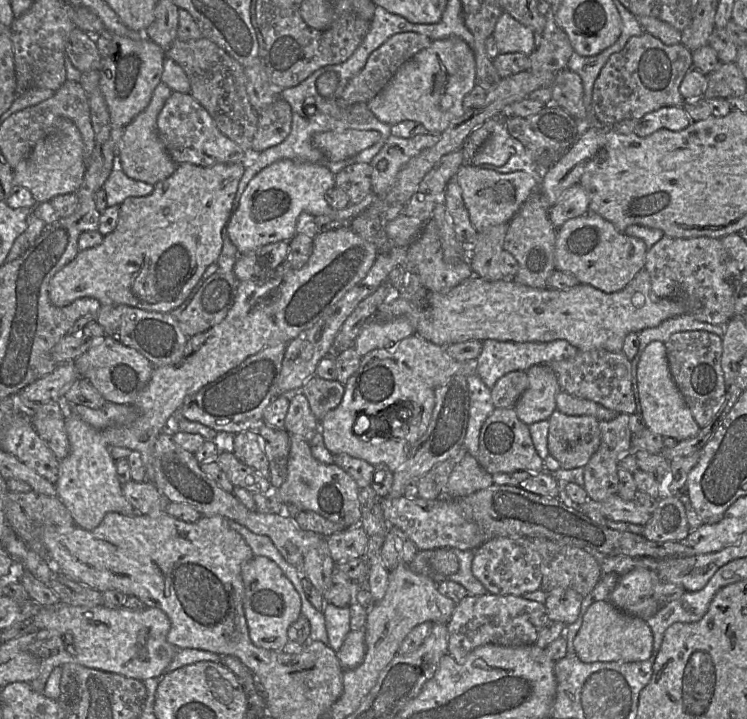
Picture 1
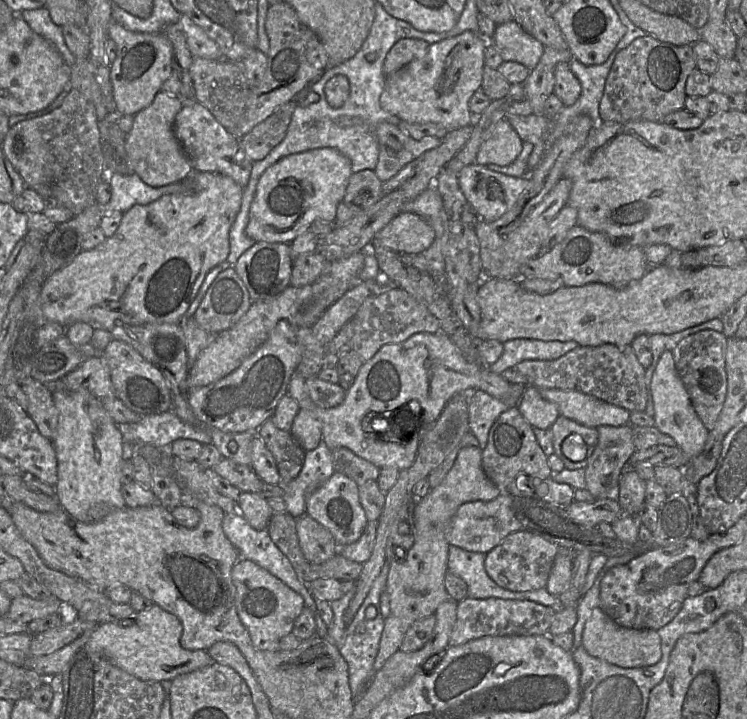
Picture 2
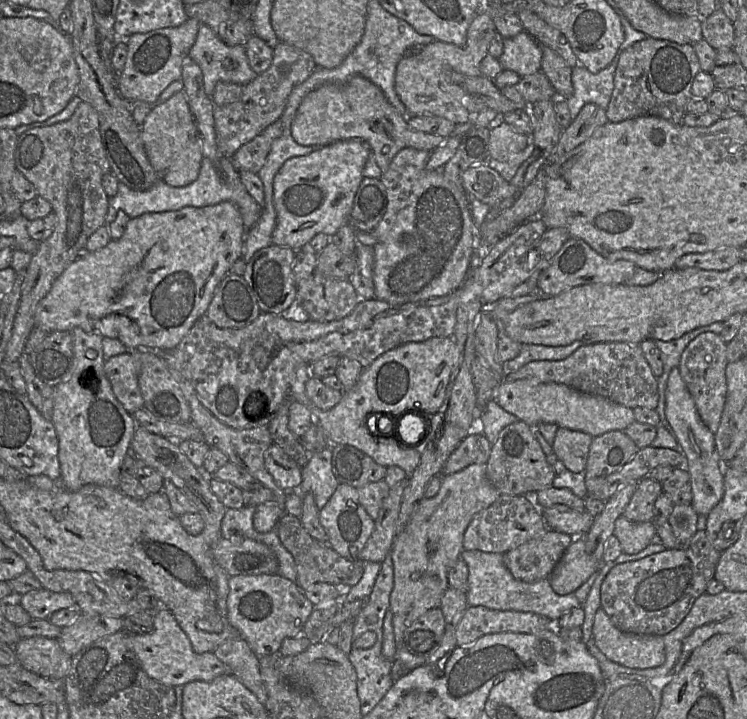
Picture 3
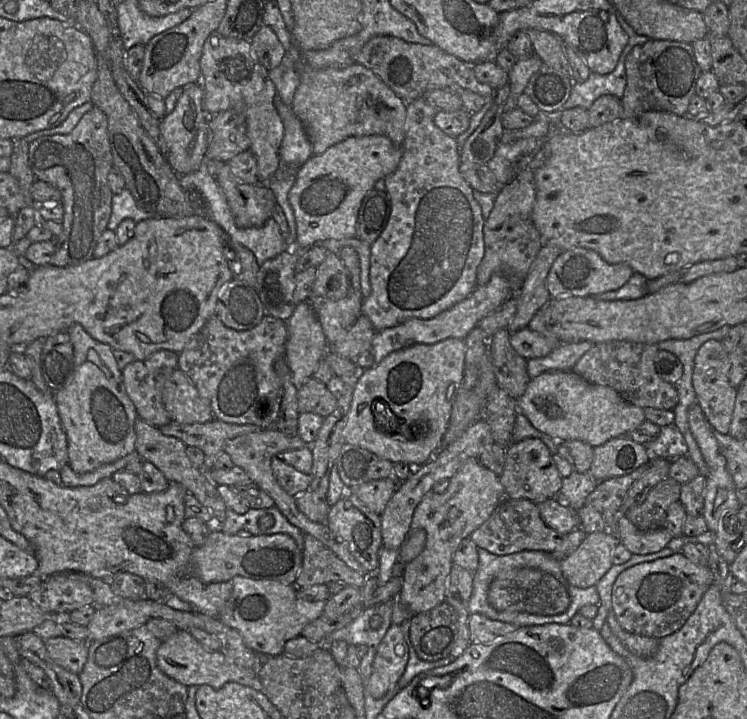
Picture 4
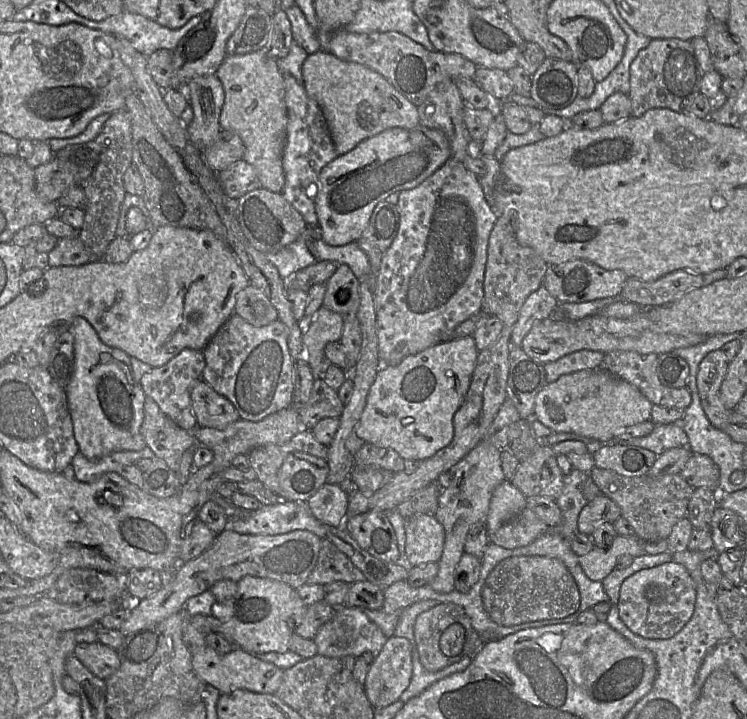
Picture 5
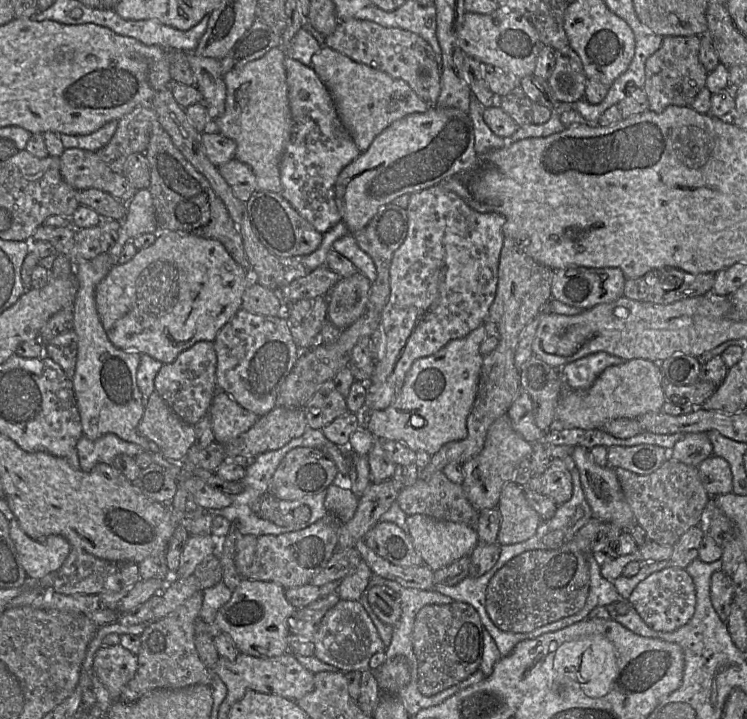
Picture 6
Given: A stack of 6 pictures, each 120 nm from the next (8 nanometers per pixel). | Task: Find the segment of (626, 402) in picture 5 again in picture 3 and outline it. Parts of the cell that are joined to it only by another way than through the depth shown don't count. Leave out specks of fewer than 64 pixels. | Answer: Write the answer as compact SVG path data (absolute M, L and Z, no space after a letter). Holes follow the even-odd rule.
M502 381L494 389L493 400L533 429L540 423L552 423L558 427L585 432L593 438L613 430L624 431L636 421L633 409L629 407L553 382Z

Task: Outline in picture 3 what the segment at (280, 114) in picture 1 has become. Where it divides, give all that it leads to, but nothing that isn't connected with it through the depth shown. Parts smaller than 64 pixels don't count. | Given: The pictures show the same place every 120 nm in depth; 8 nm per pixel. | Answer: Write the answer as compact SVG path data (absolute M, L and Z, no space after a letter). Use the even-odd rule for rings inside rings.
M278 119L237 150L231 159L233 166L239 171L258 174L266 162L272 143L282 133L283 124Z

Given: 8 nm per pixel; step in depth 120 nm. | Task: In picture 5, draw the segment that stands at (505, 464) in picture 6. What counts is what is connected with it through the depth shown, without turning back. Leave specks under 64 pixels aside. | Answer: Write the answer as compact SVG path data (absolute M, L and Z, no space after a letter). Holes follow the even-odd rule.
M483 439L453 467L452 482L438 498L438 508L434 516L444 528L445 540L441 558L437 562L438 573L428 584L438 593L449 593L454 590L454 573L465 553L466 536L473 525L485 522L492 494L495 488L505 480L501 466L501 451L502 449Z

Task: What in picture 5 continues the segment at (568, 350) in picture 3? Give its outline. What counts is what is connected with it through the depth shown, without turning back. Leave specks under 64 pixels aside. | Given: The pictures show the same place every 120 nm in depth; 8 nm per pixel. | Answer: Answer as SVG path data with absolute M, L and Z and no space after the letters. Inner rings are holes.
M579 350L558 360L544 364L547 382L556 381L560 376L586 369L599 368L604 353L592 350Z

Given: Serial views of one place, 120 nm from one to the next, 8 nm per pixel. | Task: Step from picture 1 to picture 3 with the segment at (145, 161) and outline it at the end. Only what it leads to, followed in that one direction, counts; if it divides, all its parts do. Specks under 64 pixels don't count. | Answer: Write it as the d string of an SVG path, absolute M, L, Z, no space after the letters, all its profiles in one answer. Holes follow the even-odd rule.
M183 90L152 107L141 125L141 137L147 157L160 180L173 187L186 186L196 180L204 156L197 127Z

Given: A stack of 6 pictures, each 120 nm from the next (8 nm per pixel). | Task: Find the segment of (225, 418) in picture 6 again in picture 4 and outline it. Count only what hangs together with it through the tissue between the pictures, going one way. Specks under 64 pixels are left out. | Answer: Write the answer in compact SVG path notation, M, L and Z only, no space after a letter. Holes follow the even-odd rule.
M179 368L164 383L162 401L172 422L177 424L205 423L215 419L208 401L200 396Z

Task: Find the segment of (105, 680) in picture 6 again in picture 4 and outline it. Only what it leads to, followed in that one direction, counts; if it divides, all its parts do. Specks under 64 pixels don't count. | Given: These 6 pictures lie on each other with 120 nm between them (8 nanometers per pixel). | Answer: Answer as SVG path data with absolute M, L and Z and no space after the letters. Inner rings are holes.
M59 636L45 640L45 646L58 665L77 675L83 670L88 657L88 643Z

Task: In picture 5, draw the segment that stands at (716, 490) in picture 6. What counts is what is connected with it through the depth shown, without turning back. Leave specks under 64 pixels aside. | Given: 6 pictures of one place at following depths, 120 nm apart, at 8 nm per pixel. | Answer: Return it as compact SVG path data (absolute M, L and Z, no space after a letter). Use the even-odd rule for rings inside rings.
M693 453L679 474L694 488L715 490L719 485L719 467L704 454Z

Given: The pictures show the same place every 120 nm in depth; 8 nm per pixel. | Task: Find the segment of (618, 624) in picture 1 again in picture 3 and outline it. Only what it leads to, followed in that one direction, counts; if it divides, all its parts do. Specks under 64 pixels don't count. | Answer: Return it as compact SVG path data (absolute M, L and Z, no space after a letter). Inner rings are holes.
M598 609L593 622L592 638L598 649L611 661L628 668L647 669L660 666L665 661L663 636L625 633L619 630L607 613Z

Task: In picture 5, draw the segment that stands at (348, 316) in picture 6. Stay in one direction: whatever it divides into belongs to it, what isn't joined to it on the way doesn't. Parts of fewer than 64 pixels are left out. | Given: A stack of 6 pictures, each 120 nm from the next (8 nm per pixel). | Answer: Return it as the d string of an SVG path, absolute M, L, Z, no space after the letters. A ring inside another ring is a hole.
M337 264L337 270L325 283L325 309L341 315L356 314L360 305L360 281L351 268Z

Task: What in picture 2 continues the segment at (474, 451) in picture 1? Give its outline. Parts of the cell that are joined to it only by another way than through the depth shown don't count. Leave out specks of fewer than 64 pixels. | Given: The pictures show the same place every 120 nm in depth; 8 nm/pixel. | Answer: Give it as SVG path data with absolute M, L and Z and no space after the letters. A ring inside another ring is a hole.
M479 389L465 391L464 394L468 404L469 432L478 439L479 448L484 449L491 427L510 407L502 400Z

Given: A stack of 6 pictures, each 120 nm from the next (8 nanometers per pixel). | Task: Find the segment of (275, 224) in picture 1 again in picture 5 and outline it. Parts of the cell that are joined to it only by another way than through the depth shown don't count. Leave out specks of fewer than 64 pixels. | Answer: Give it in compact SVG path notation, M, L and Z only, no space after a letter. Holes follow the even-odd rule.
M417 125L412 129L390 128L360 142L347 153L338 155L328 163L319 175L319 191L315 200L321 229L320 240L331 246L356 242L369 224L378 203L386 201L394 193L415 188L446 163L451 156L450 142L440 130Z

